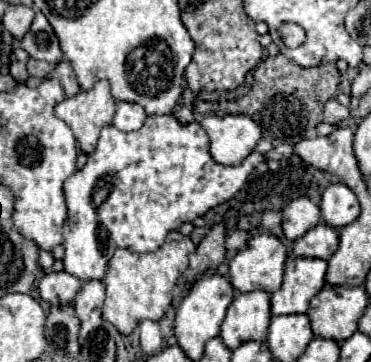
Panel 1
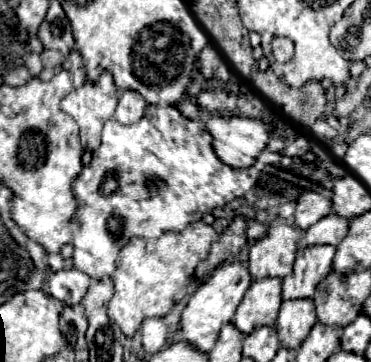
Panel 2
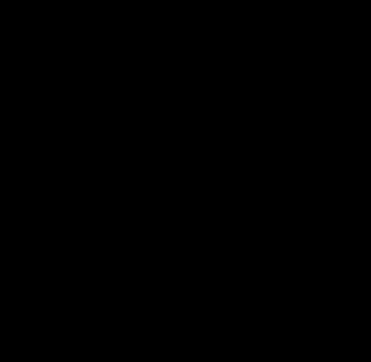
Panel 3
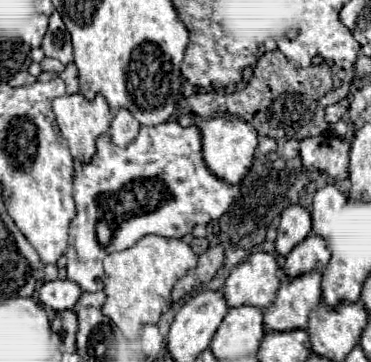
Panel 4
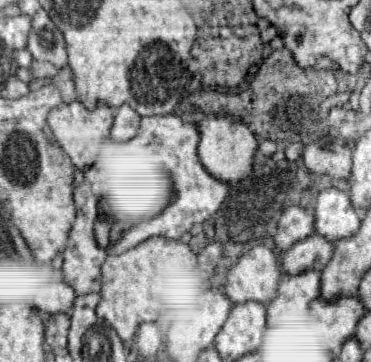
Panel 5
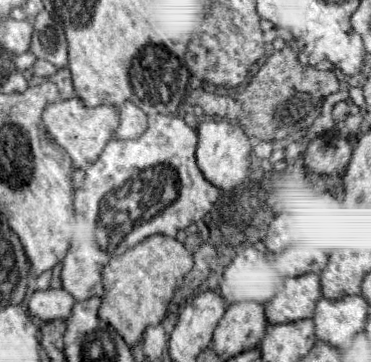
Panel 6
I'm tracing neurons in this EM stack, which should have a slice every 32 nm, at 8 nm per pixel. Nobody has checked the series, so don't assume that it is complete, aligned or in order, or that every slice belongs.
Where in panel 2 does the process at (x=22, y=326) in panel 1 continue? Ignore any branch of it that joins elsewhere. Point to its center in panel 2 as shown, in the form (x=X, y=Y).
(x=29, y=327)

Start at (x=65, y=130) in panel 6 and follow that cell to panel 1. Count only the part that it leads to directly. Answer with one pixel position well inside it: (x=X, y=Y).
(x=86, y=113)

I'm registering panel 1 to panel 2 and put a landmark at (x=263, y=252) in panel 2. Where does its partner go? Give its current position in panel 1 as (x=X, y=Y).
(x=244, y=267)

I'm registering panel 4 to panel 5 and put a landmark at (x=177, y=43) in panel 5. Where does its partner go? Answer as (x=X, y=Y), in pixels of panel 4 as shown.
(x=167, y=43)

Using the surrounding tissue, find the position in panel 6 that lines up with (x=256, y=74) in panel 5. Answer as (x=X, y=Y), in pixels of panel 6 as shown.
(x=257, y=75)

